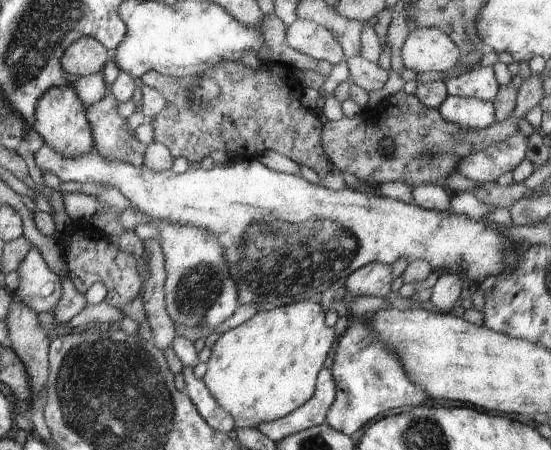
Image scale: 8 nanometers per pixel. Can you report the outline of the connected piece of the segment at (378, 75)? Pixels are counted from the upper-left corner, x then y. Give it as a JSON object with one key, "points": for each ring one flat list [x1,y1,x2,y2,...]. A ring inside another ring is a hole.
{"points":[[362,56,348,58,347,64,350,74,348,81,351,84,360,85,362,89,366,89,368,92,384,87,388,77,390,77,388,70,364,59]]}

